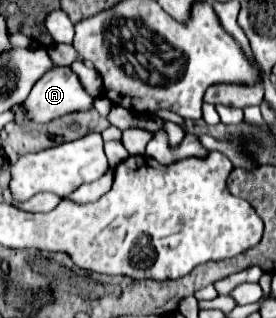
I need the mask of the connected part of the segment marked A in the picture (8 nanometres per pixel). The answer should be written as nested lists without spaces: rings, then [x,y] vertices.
[[[52,68],[34,84],[24,102],[28,118],[42,124],[66,114],[88,112],[92,106],[94,98],[84,90],[70,68]]]

